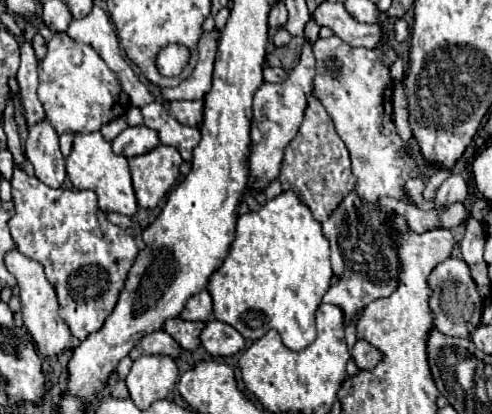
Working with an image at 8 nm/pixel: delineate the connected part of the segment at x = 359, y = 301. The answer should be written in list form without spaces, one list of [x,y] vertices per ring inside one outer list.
[[[451,173],[451,177],[437,189],[437,195],[435,195],[437,209],[433,211],[423,211],[415,205],[409,205],[405,201],[393,201],[393,199],[379,199],[377,203],[367,203],[367,201],[361,201],[355,191],[351,191],[343,199],[343,203],[331,213],[331,217],[323,223],[323,233],[325,237],[329,237],[329,243],[331,243],[333,273],[339,277],[339,283],[331,285],[331,289],[325,293],[323,303],[339,305],[345,313],[345,321],[349,321],[349,317],[353,317],[357,309],[363,309],[365,305],[369,305],[369,301],[377,297],[387,297],[389,293],[393,293],[393,289],[397,287],[399,261],[397,261],[397,251],[393,247],[395,235],[385,225],[387,215],[395,213],[403,217],[413,231],[423,233],[425,229],[441,227],[437,219],[439,209],[455,201],[463,203],[467,195],[469,195],[467,181],[455,173]]]

